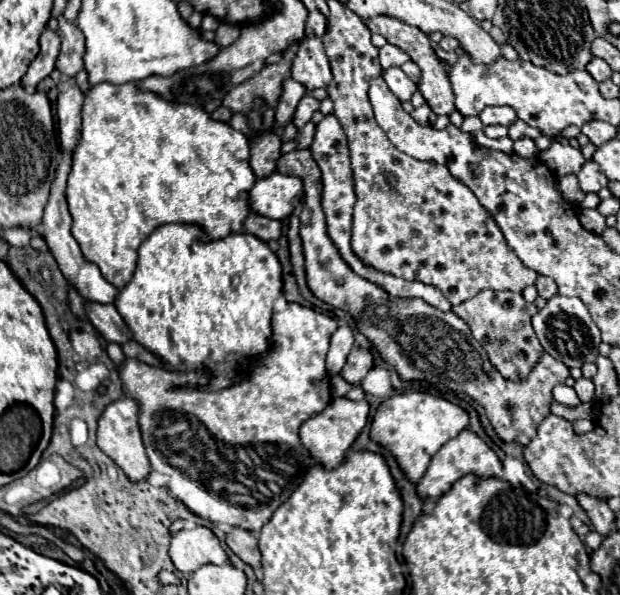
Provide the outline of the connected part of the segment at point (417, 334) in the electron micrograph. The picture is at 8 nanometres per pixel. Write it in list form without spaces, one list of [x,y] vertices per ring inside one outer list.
[[[308,149],[292,151],[288,155],[282,155],[278,159],[278,173],[294,175],[294,177],[302,179],[302,185],[304,185],[304,209],[302,209],[302,215],[300,215],[300,239],[302,239],[302,249],[304,249],[304,259],[306,259],[306,281],[308,281],[310,291],[318,299],[322,299],[324,303],[350,313],[352,319],[356,321],[358,331],[376,347],[380,357],[396,369],[396,373],[402,381],[420,381],[420,373],[422,373],[422,379],[428,381],[428,383],[440,383],[454,393],[466,393],[468,397],[472,397],[476,403],[480,403],[484,407],[484,413],[486,413],[490,425],[494,427],[496,435],[502,441],[516,441],[516,443],[522,443],[522,445],[526,445],[526,441],[532,441],[532,437],[534,437],[538,425],[542,423],[542,419],[550,415],[552,389],[558,383],[564,383],[566,377],[570,375],[568,367],[562,365],[560,361],[556,361],[554,357],[550,357],[548,353],[544,353],[540,357],[540,361],[534,365],[534,369],[530,371],[530,375],[526,377],[526,381],[516,383],[516,381],[504,379],[492,367],[492,363],[488,361],[486,351],[482,349],[482,345],[472,337],[470,327],[460,317],[456,317],[452,311],[440,311],[440,309],[424,303],[422,299],[390,297],[382,287],[366,281],[364,277],[356,275],[350,269],[350,265],[340,257],[338,249],[334,247],[334,243],[328,235],[326,219],[324,219],[324,213],[322,213],[322,205],[320,205],[320,197],[322,197],[320,169],[318,169],[318,165],[312,159],[312,153]]]

